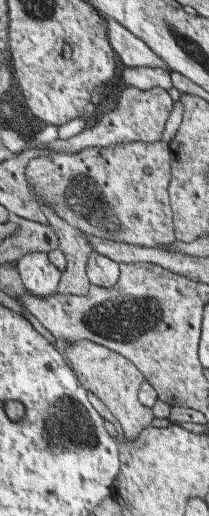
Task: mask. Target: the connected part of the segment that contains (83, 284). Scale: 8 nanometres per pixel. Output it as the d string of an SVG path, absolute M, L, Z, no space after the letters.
M42 204L42 207L50 218L50 224L54 226L53 230L59 234L60 250L68 255L68 269L64 272L60 293L89 295L94 285L88 269L92 254L95 252L95 247L91 243L92 236L61 218L50 204Z

